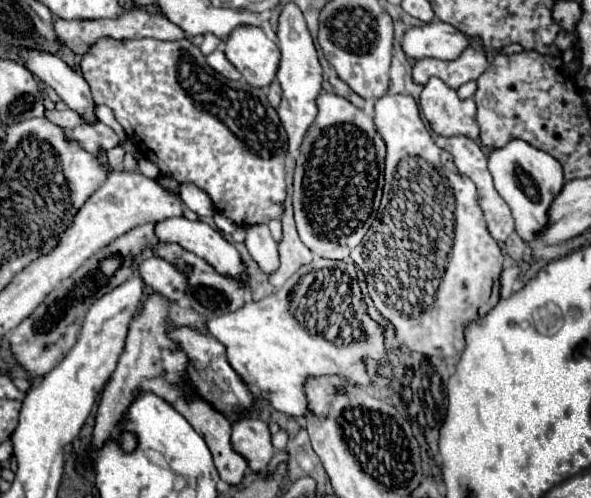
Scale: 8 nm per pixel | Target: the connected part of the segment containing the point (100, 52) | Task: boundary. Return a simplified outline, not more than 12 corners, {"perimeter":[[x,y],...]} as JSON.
{"perimeter":[[189,39],[81,59],[165,177],[237,227],[283,217],[287,131]]}

